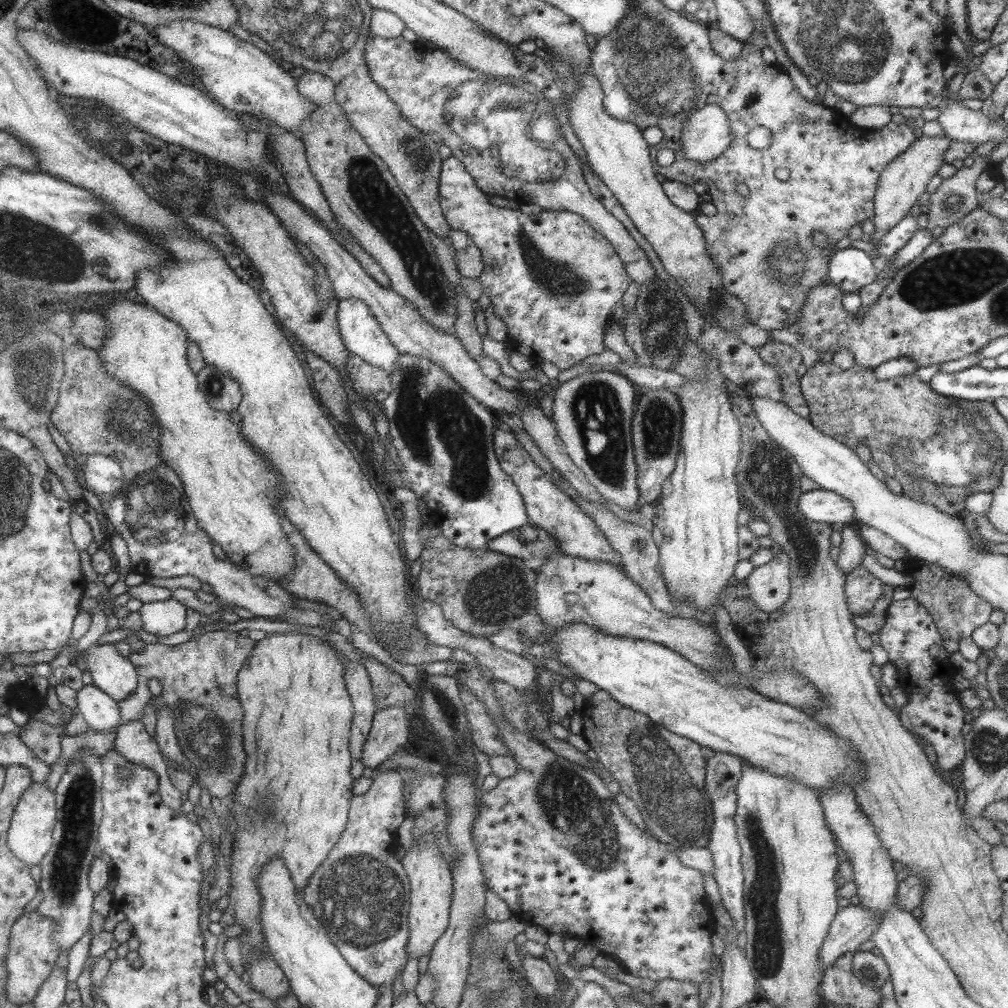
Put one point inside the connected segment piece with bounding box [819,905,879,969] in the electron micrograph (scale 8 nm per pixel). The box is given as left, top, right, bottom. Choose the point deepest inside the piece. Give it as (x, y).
(852, 925)

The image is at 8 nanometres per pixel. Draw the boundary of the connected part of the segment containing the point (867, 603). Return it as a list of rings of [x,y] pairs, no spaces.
[[[861,564],[853,568],[847,576],[849,576],[845,578],[847,610],[857,617],[866,616],[873,608],[875,600],[881,596],[883,583]]]

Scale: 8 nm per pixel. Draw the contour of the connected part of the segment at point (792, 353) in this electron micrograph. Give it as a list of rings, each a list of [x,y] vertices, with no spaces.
[[[768,339],[761,348],[755,349],[755,352],[763,363],[769,364],[771,367],[777,366],[784,371],[781,382],[783,385],[788,384],[790,379],[796,379],[796,369],[802,363],[802,356],[791,346],[771,342]]]

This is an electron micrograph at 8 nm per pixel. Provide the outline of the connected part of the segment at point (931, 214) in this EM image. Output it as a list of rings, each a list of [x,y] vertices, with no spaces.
[[[977,156],[969,167],[956,169],[953,176],[942,179],[926,203],[928,216],[926,230],[955,224],[977,208],[975,180],[988,166],[989,156]]]

